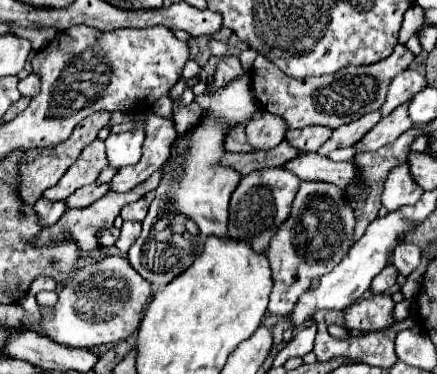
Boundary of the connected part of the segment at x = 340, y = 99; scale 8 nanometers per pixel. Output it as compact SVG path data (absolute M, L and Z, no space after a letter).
M397 44L393 54L377 64L369 66L345 66L337 70L337 74L327 74L321 78L305 78L305 82L297 78L289 78L285 72L281 72L273 62L269 62L265 56L257 56L253 64L253 74L251 74L251 84L257 94L259 106L271 114L277 114L285 120L287 128L305 128L305 126L327 126L331 130L355 122L361 116L377 110L385 102L387 86L389 82L401 74L401 70L407 70L411 64L413 54Z

